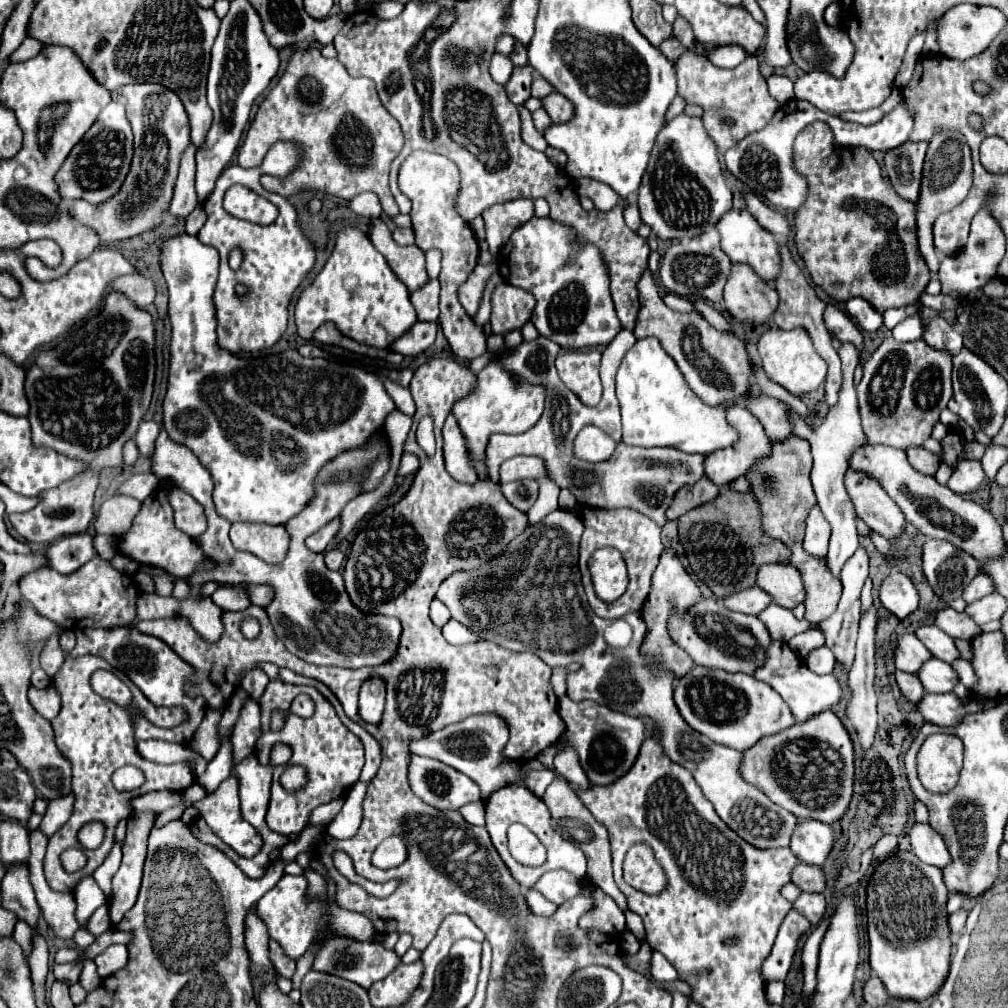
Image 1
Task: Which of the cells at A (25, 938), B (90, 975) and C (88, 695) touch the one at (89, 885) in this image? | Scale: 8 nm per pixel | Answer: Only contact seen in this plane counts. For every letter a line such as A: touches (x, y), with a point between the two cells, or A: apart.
A: apart
B: apart
C: touches (80, 880)

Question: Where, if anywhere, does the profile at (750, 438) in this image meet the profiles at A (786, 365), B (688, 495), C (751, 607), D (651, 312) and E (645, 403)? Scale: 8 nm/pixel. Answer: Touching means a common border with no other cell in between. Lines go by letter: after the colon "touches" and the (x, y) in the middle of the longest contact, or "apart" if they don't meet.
A: apart
B: touches (712, 481)
C: apart
D: touches (735, 404)
E: touches (735, 428)

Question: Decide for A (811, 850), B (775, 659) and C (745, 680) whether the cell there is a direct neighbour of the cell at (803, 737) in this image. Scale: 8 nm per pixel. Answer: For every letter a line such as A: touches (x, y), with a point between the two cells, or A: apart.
A: touches (815, 819)
B: touches (815, 715)
C: touches (769, 735)

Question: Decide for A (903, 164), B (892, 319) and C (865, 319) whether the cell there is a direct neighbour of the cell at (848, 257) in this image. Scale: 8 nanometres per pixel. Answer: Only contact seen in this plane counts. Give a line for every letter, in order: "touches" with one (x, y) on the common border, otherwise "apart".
A: touches (894, 189)
B: touches (898, 307)
C: touches (866, 301)

